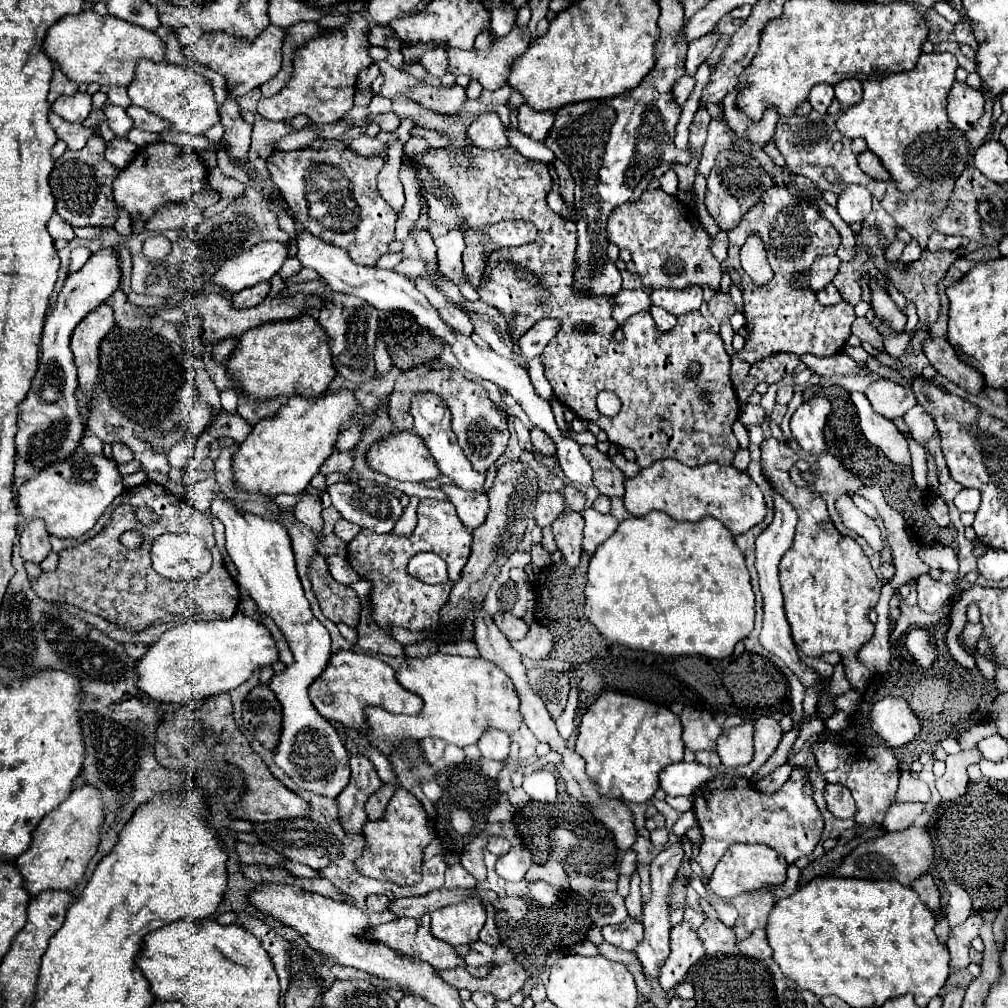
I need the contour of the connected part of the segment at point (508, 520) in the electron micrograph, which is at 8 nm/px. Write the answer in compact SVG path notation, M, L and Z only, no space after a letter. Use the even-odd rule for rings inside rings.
M508 460L506 464L500 466L500 470L496 472L494 486L488 492L488 498L490 498L488 518L480 528L474 530L472 554L468 558L468 564L462 570L460 580L452 586L452 594L450 594L448 602L440 610L440 626L424 630L424 632L428 632L426 640L404 646L406 658L422 658L422 656L436 654L438 648L444 644L440 640L446 640L446 638L450 644L460 642L462 638L472 640L472 636L474 636L474 610L476 610L476 606L480 606L484 602L492 582L500 574L502 564L516 550L518 542L522 542L524 532L526 532L526 522L528 522L526 516L528 516L528 510L530 510L534 498L538 496L538 492L540 492L538 490L538 476L528 464L524 464L520 460Z

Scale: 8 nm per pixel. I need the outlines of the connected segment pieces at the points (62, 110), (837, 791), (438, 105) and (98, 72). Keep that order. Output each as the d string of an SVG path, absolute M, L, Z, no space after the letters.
M76 92L72 96L60 96L50 106L52 112L62 116L68 122L84 122L92 110L90 94L88 92Z
M826 784L826 802L828 810L836 818L854 818L856 816L856 804L852 800L852 794L848 788L840 784Z
M454 84L452 88L446 88L446 86L440 86L440 88L418 86L412 92L412 98L418 100L420 104L424 104L424 108L428 108L428 110L444 112L444 114L458 114L460 106L466 100L466 92L458 84Z
M84 10L76 16L64 16L50 26L44 50L52 54L52 60L60 64L64 74L78 84L98 82L108 86L128 86L134 80L134 70L140 58L156 64L166 60L166 44L156 36L156 32L144 30L110 14L100 16L92 10Z

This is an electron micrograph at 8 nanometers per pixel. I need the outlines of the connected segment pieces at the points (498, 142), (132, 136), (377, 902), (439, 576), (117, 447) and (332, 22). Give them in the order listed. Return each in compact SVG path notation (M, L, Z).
M484 112L480 118L476 118L468 126L468 138L470 144L476 144L478 148L504 148L508 146L504 124L498 118L496 112Z
M132 128L127 139L136 144L138 148L144 148L144 146L148 146L148 144L157 142L157 134Z
M370 896L366 900L366 906L368 906L370 912L382 914L382 912L388 912L390 910L390 898L386 898L386 896Z
M424 552L424 554L416 554L412 558L412 562L408 564L408 572L428 584L444 584L448 580L446 574L446 564L440 556Z
M112 444L112 454L114 454L114 460L116 460L118 464L130 462L130 460L134 458L132 450L130 450L126 444Z
M344 14L326 15L326 16L322 16L322 18L318 21L318 24L321 27L339 28L347 21L348 18L346 18L346 15Z

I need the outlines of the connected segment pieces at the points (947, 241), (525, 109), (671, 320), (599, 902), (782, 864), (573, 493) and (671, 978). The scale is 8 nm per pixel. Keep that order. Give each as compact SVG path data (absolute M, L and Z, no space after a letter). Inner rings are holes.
M934 232L928 240L928 250L938 252L938 250L958 250L962 244L960 236L946 236L940 232Z
M524 102L518 106L516 120L518 120L518 128L524 134L528 134L532 140L544 142L544 136L548 136L548 128L552 128L554 112L536 112Z
M652 306L652 308L650 308L650 314L652 314L658 330L662 330L662 332L668 332L668 330L676 324L676 316L670 314L668 310L660 308L660 306Z
M600 892L590 900L590 918L596 926L620 924L628 918L624 898L618 892Z
M732 844L732 848L728 848L728 852L716 864L714 874L710 876L710 888L722 898L732 898L750 890L758 890L766 884L786 882L786 868L786 860L764 844Z
M566 486L566 488L562 490L562 496L566 498L566 504L568 504L570 510L574 510L574 512L582 512L582 510L586 508L586 498L584 498L584 494L582 494L578 488L574 488L574 486Z
M688 922L676 924L670 932L670 954L660 964L660 974L658 974L664 992L670 994L702 954L704 948L692 926Z

